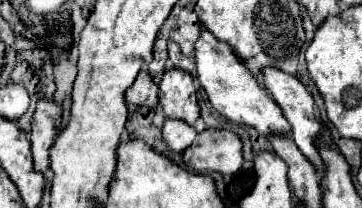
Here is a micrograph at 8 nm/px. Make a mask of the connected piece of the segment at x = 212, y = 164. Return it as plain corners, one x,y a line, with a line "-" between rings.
207,128
199,132
193,140
193,144
183,152
183,162
189,170
193,172
219,172
219,174
235,174
241,164
243,164
243,154
241,154
241,140
237,134
229,130
217,130
217,128

